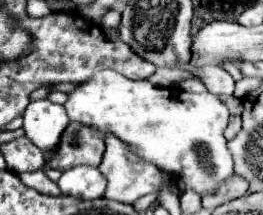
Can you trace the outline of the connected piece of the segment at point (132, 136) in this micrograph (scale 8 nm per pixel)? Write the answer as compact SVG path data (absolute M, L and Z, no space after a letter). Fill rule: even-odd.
M104 69L72 89L64 109L70 121L116 135L142 161L170 173L172 181L182 181L186 189L196 191L200 197L216 193L234 175L232 155L224 139L230 113L208 91L196 95L178 87L164 89L146 79L132 81L112 69Z

